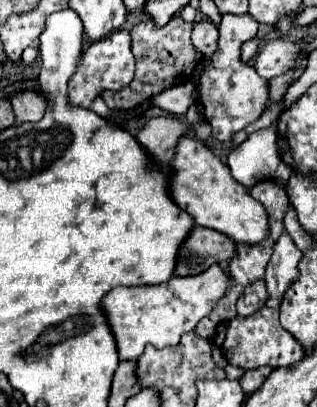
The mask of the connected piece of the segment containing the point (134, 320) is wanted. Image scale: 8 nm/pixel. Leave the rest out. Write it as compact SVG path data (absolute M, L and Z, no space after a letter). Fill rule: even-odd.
M214 264L202 274L184 276L184 278L174 276L168 282L156 286L112 288L104 296L102 308L114 332L120 360L136 360L146 344L152 344L156 348L176 346L182 334L192 332L196 324L212 312L216 302L224 298L230 286L232 286L230 274L220 264Z

